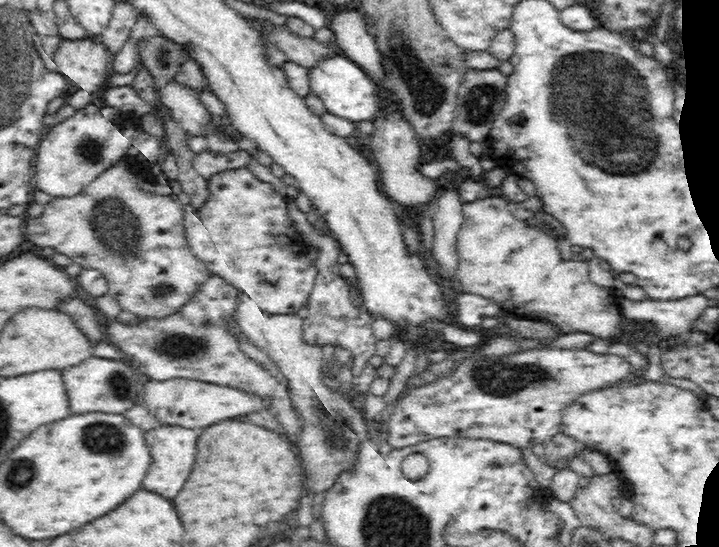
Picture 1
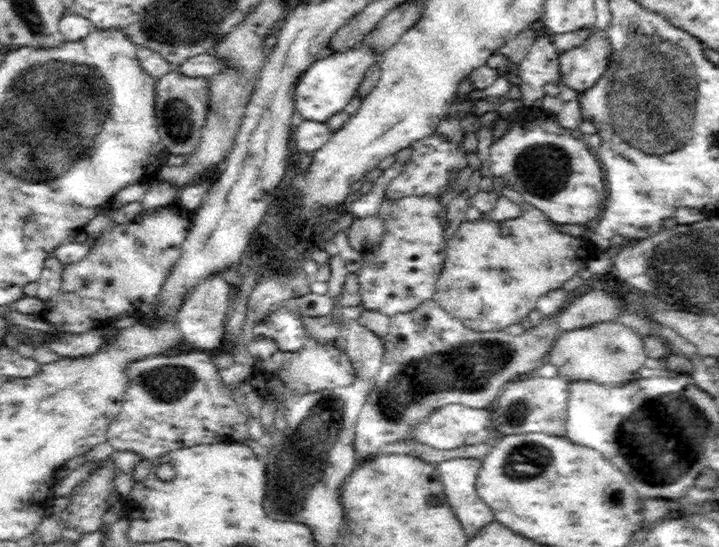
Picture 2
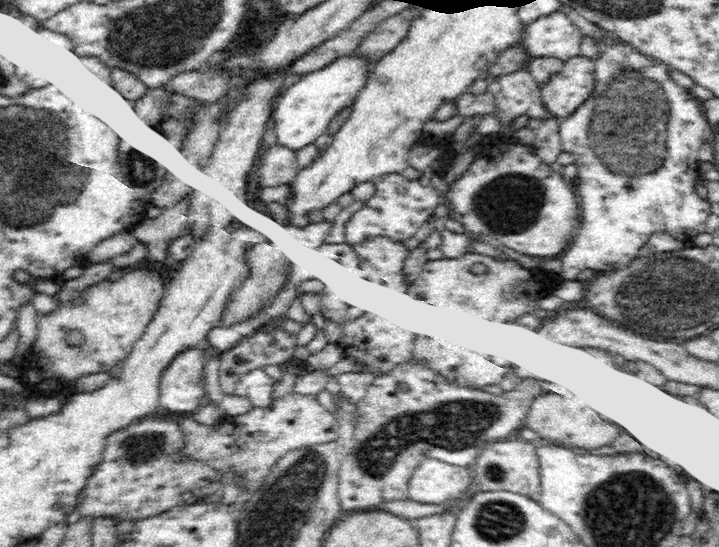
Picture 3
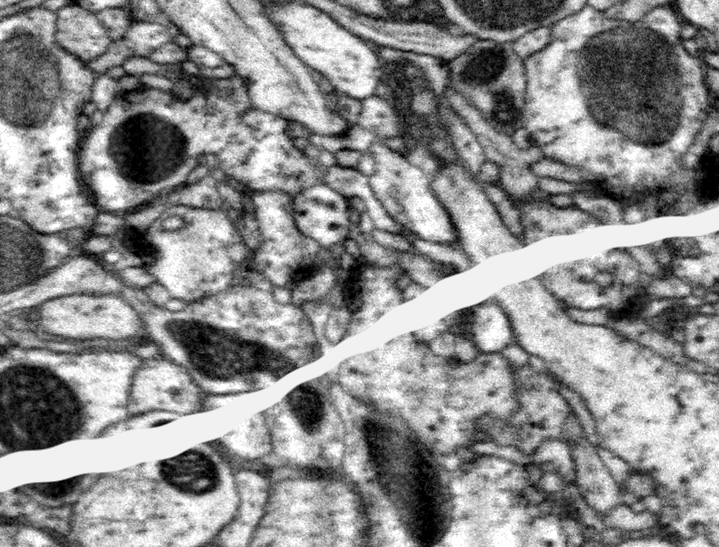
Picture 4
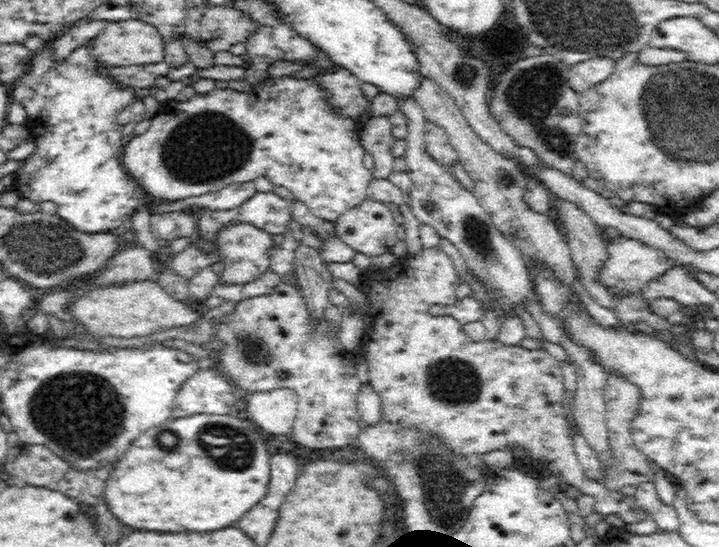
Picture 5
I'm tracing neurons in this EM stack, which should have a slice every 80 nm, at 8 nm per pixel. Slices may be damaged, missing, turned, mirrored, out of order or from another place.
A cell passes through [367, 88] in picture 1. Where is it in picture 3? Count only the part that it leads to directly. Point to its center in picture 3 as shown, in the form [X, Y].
[301, 114]

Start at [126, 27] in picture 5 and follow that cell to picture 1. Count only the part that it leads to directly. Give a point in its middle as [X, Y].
[84, 67]

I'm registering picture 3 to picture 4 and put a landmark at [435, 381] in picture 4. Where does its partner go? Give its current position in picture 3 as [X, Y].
[244, 434]

